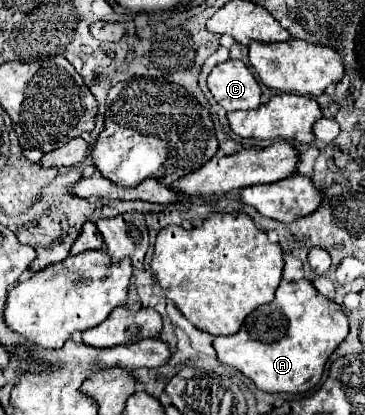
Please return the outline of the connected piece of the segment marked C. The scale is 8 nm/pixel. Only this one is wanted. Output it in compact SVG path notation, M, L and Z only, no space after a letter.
M228 60L214 66L206 82L214 100L228 112L256 110L260 106L260 86L240 60Z

